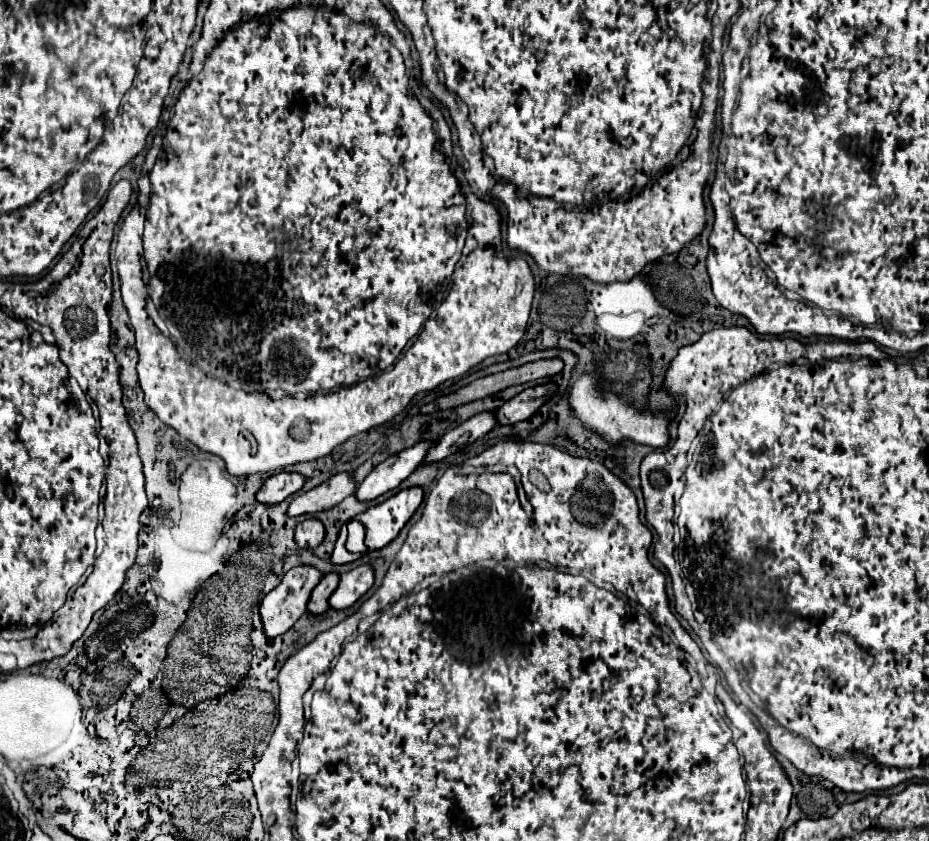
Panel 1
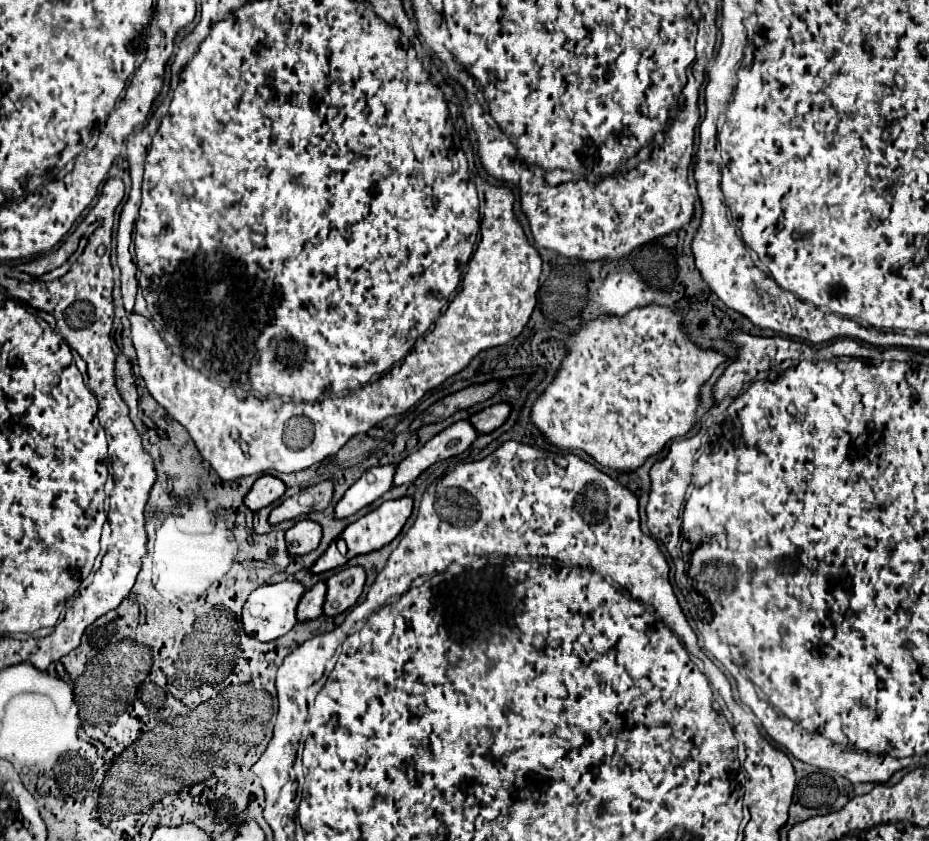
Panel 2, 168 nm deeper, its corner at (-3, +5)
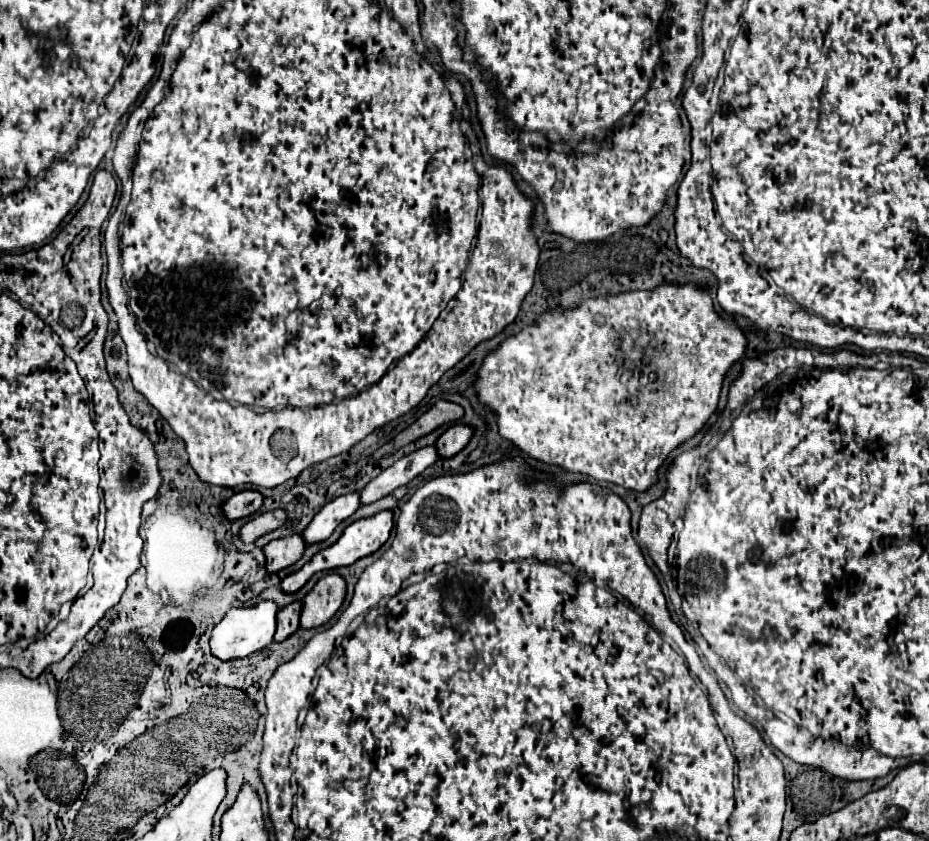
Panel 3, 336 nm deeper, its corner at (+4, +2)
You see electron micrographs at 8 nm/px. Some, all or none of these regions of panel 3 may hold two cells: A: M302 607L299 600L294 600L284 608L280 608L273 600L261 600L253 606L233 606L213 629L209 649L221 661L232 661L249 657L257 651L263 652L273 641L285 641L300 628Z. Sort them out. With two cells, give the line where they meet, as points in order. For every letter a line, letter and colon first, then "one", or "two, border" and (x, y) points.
A: two, border (280, 608), (276, 614), (274, 640)

